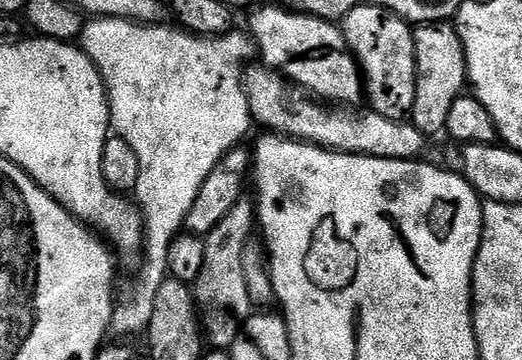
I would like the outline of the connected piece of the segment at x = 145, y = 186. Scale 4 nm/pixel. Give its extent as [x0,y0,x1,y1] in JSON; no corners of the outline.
[80,16,252,338]

